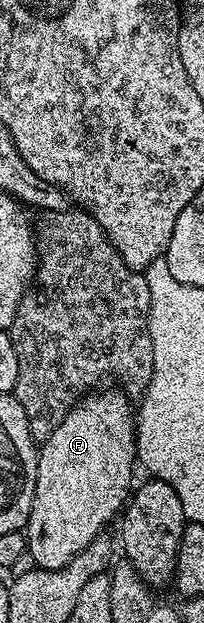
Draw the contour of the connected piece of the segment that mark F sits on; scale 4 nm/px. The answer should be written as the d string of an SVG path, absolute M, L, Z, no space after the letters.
M99 389L97 392L91 392L77 402L68 412L68 416L64 416L64 420L60 420L60 424L47 436L41 443L38 451L38 467L36 468L36 492L32 500L32 512L26 521L26 549L33 560L35 567L40 570L59 570L64 568L71 562L80 552L84 552L84 548L88 548L88 544L92 544L103 533L102 530L110 521L117 519L121 515L131 493L132 485L130 481L134 478L134 466L136 470L136 410L132 405L131 399L127 397L121 389L114 390Z

